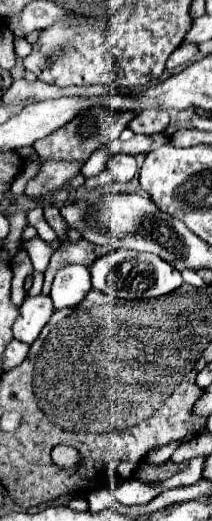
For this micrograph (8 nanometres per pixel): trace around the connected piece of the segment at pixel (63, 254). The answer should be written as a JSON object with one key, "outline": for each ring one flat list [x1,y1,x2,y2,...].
{"outline":[[78,240,78,242,64,242,58,246,56,254,52,256,46,272,44,272,44,288,42,292,48,294,50,292,50,284,52,278,56,274,56,270,68,266,68,264,82,264,82,266,90,266,96,258,108,254,110,248,108,246,98,246,98,256,96,256,96,246,92,242,86,240]]}

